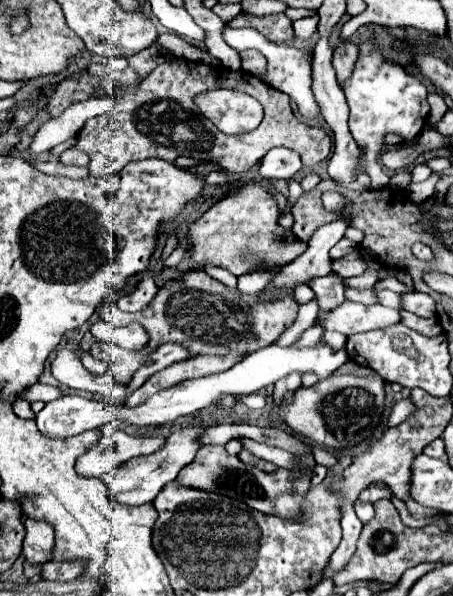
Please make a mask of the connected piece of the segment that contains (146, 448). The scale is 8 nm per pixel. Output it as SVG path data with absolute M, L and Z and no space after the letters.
M106 423L102 427L102 437L98 445L78 457L76 471L84 477L102 477L104 473L112 471L116 465L138 457L150 455L158 451L166 443L166 437L150 437L150 439L136 439L128 437L116 423Z

